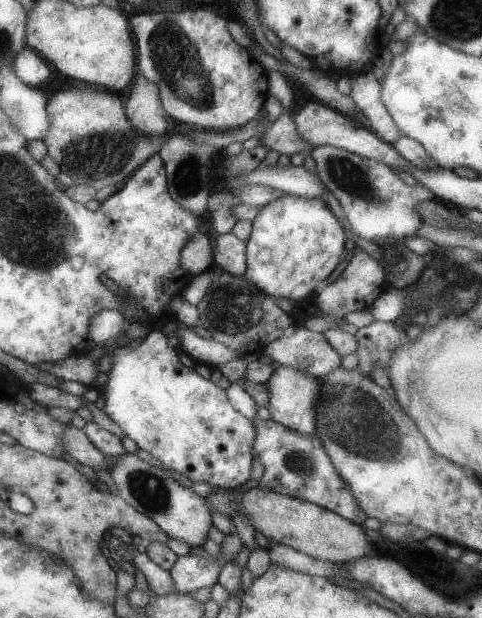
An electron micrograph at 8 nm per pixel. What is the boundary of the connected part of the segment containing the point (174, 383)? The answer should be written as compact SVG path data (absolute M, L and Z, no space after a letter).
M149 330L144 336L143 342L135 350L126 352L125 354L119 354L113 359L113 365L107 375L107 383L104 385L103 398L104 406L101 412L117 423L123 434L131 438L133 442L145 450L147 454L151 454L152 461L159 463L163 468L174 470L179 472L181 476L185 476L187 480L193 482L205 482L209 486L215 487L216 489L235 489L243 488L251 483L249 478L249 472L251 472L251 460L253 460L252 446L255 438L254 424L248 418L245 418L242 414L239 414L235 407L228 401L226 392L217 387L210 379L203 379L201 376L195 373L194 369L188 369L181 364L178 357L178 348L170 348L167 344L167 338L169 335L162 333L160 330Z

